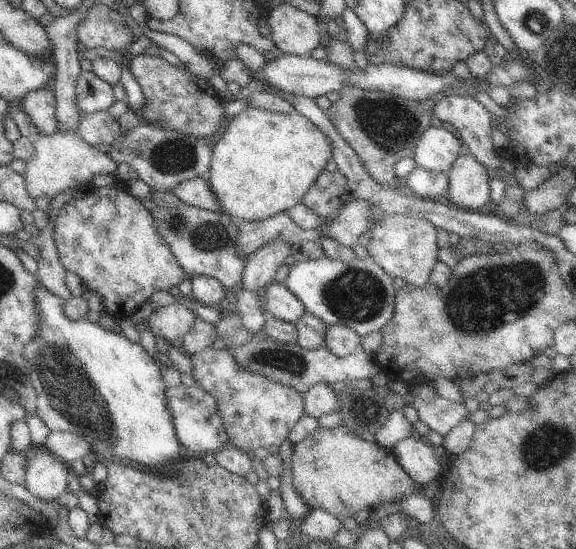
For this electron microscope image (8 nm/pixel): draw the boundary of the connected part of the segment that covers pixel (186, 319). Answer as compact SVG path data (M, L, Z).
M175 302L155 309L147 320L147 326L153 332L153 336L161 336L175 343L189 332L197 318L199 317L195 316L191 310Z

